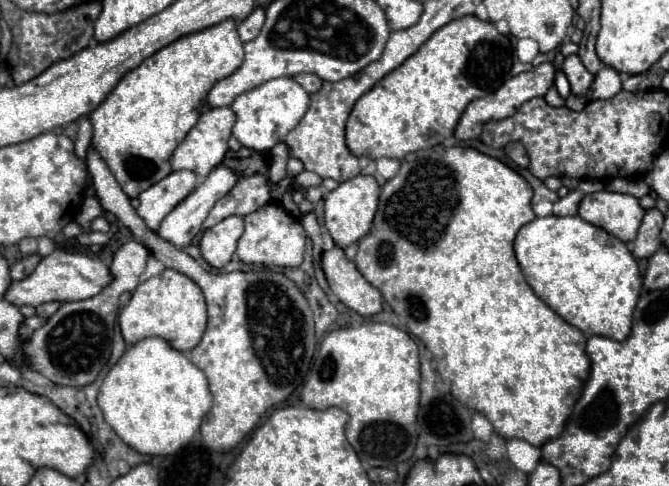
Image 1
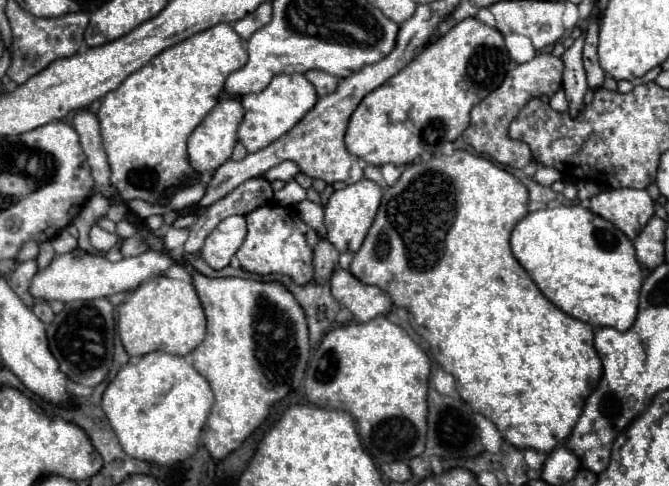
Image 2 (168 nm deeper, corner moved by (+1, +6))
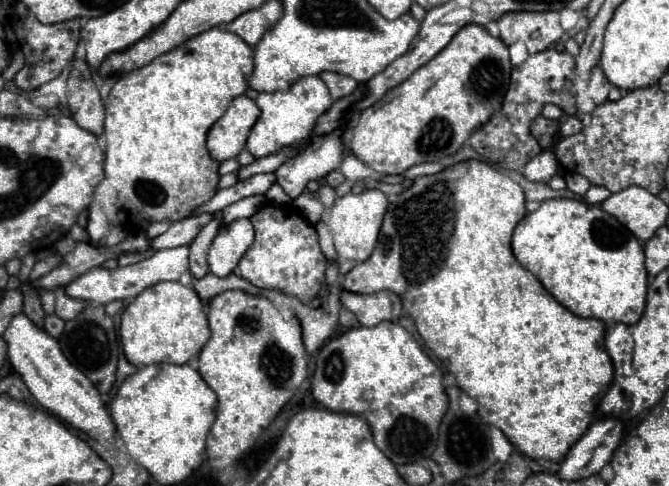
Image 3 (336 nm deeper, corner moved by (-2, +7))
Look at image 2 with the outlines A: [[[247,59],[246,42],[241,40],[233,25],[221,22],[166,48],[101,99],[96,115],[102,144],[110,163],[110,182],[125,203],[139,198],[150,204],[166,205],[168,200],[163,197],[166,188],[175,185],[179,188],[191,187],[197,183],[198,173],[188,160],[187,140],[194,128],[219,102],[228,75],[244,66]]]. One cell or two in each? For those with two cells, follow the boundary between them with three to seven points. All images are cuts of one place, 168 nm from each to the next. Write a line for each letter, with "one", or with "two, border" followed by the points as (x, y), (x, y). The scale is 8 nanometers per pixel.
A: one

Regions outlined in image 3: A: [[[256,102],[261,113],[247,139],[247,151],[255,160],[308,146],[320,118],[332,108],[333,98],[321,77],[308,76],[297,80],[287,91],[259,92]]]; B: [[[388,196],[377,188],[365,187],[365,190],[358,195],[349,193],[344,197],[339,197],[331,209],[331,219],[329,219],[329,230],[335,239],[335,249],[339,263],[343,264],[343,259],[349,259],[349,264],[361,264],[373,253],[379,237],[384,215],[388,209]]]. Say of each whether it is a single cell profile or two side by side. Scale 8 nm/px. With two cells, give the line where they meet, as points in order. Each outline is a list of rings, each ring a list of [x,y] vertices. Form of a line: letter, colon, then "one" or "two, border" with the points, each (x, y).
A: one
B: one

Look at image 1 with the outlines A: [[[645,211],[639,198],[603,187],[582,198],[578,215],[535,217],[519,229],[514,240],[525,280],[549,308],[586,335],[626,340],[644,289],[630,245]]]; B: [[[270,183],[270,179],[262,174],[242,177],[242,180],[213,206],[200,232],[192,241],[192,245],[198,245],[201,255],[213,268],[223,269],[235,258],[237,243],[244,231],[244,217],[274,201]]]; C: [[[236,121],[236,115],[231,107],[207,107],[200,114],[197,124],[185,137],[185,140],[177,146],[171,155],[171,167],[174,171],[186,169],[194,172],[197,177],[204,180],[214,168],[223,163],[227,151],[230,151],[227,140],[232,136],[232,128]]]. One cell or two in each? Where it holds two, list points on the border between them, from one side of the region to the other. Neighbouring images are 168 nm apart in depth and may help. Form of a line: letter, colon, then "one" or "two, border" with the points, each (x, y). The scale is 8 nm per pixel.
A: two, border (577, 215), (580, 215), (590, 223), (602, 227), (629, 245)
B: two, border (243, 217), (241, 215), (229, 215), (221, 219), (201, 235), (198, 244)
C: one

